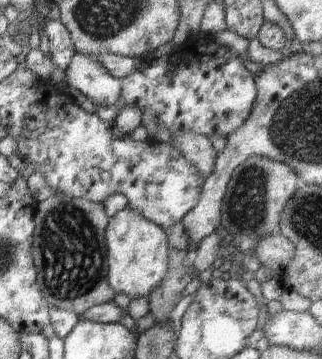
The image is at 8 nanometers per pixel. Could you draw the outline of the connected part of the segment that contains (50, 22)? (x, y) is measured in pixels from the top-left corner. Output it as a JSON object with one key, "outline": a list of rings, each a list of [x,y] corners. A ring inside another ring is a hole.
{"outline":[[[47,19],[44,24],[45,34],[49,41],[50,59],[59,67],[59,70],[67,70],[69,62],[75,56],[76,48],[71,42],[69,30],[60,19]]]}

